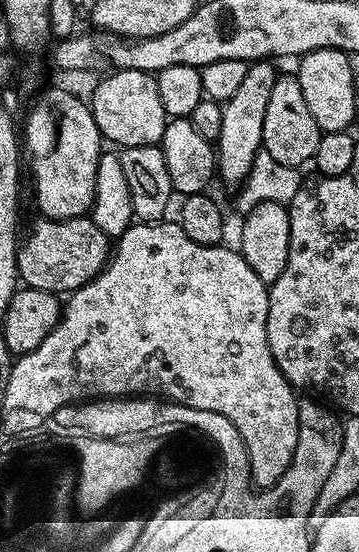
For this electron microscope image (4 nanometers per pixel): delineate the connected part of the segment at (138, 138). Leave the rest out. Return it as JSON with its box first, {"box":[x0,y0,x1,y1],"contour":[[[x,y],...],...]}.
{"box":[90,68,166,149],"contour":[[[120,68],[116,70],[113,76],[108,76],[96,88],[96,93],[90,99],[90,107],[92,109],[92,117],[98,126],[101,137],[105,141],[113,140],[114,143],[120,144],[121,149],[133,148],[134,146],[142,146],[143,144],[159,145],[166,117],[162,110],[162,102],[158,98],[158,86],[156,85],[156,77],[150,72],[139,72],[133,68]]]}

